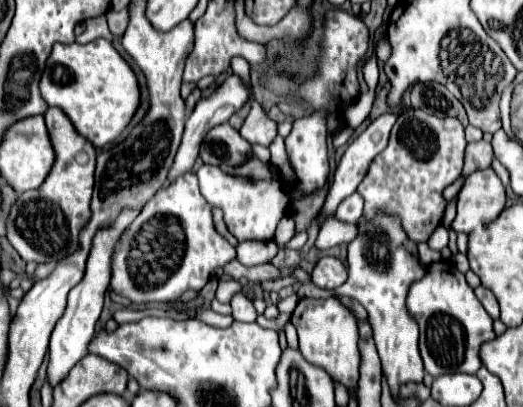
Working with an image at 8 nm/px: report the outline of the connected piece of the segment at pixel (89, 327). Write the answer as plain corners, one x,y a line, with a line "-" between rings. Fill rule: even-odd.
122,209
118,213
118,217
108,225
102,227
100,231
96,231
94,241
92,241
92,249
88,255
88,263
86,263
86,273
82,277
82,281
68,293
68,303
66,303
66,311
62,315
62,319
56,323
52,337
50,337
50,363
48,363
48,383
54,389
56,385
62,383
62,379
66,379
66,375
70,373
70,369
88,355
86,351
86,343
90,343
92,335
94,335
94,327
96,321
100,317
102,305
104,305
104,293
110,287
110,263
114,257
114,249
122,237
122,233
132,225
132,221
140,215
142,209

